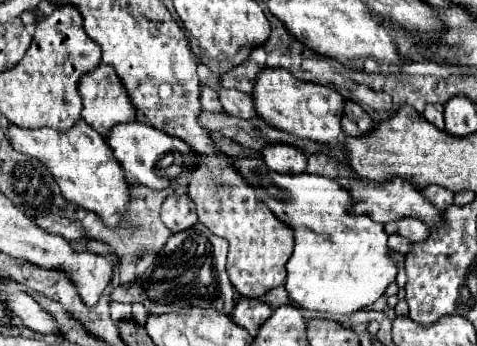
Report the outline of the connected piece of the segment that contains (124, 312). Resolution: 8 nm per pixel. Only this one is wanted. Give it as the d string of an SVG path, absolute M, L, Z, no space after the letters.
M111 303L111 319L115 323L125 321L131 317L131 305L129 303Z

